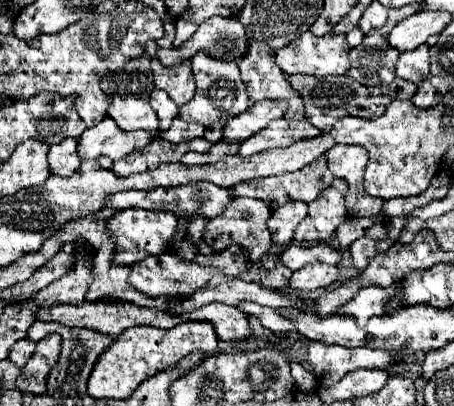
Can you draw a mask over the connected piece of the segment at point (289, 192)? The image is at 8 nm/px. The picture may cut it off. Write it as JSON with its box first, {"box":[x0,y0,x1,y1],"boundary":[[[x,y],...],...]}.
{"box":[233,162,335,208],"boundary":[[[314,162],[297,172],[279,174],[273,178],[257,178],[253,182],[241,182],[233,186],[235,196],[251,196],[263,200],[269,208],[279,208],[289,200],[299,202],[313,202],[331,182],[335,176],[320,176],[322,174],[333,174],[322,163]]]}

